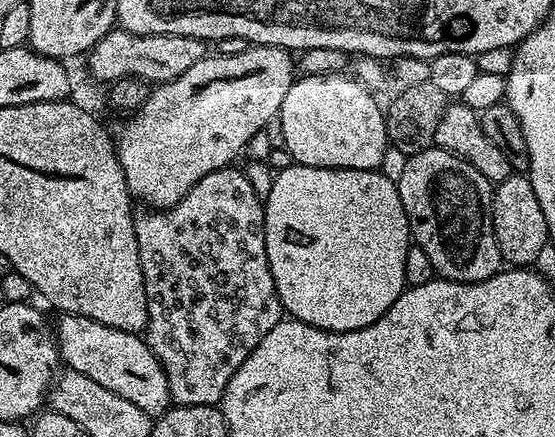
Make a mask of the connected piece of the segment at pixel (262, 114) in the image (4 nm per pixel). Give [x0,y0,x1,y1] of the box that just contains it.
[114,45,297,209]

